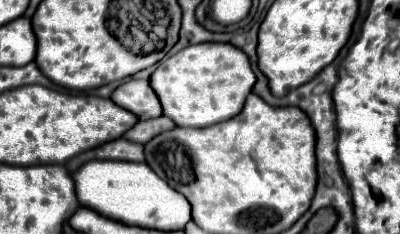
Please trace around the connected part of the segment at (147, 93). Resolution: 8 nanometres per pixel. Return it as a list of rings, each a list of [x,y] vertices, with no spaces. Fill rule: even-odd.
[[[128,80],[128,82],[120,84],[114,90],[112,100],[118,102],[122,108],[134,112],[140,120],[150,120],[150,118],[162,116],[160,100],[148,80]]]

